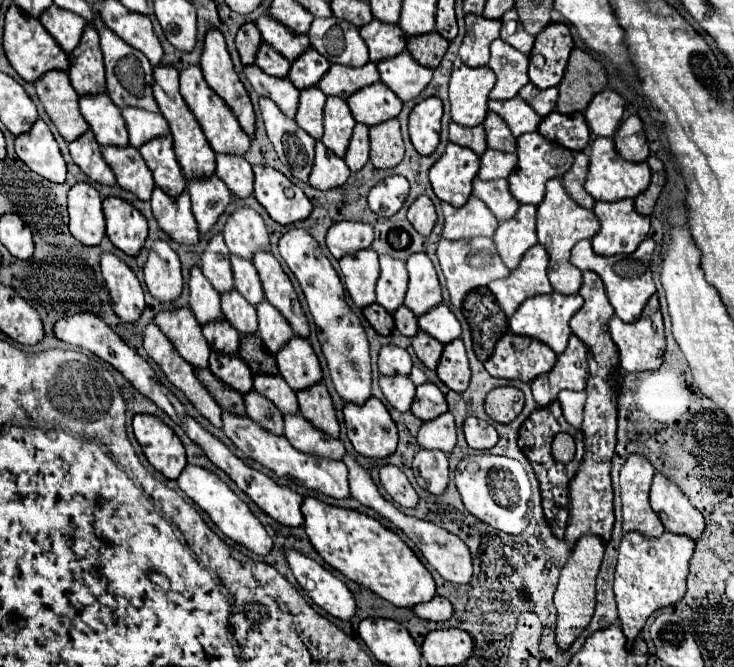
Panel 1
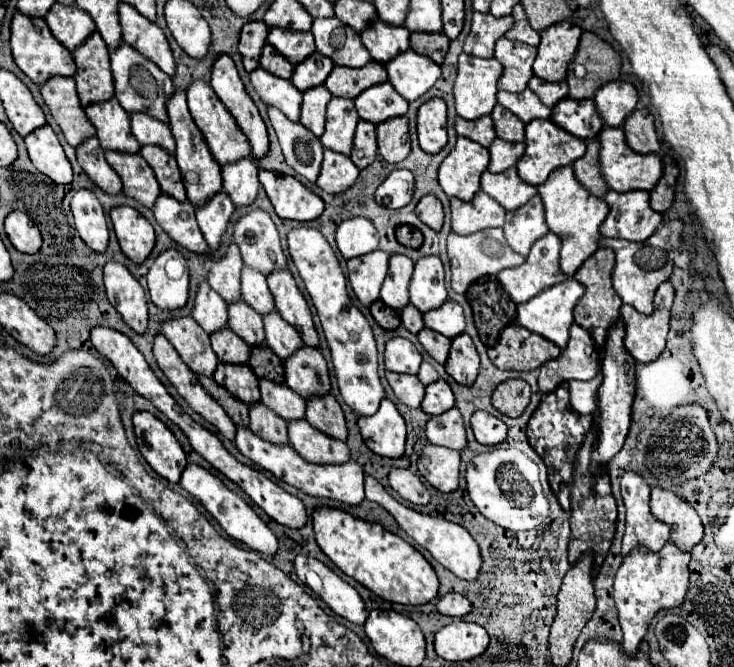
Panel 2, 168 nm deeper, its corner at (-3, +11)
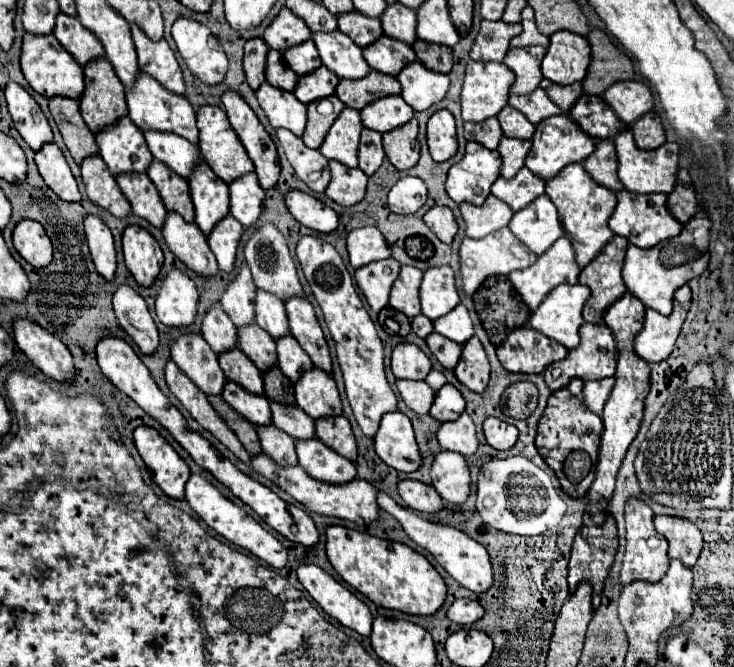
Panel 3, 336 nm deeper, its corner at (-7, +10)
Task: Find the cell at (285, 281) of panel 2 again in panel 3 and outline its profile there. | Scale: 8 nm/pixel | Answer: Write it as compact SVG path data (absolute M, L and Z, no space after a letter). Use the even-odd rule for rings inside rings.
M290 298L286 304L288 320L292 336L298 340L298 344L306 350L310 360L316 368L332 374L332 360L328 352L328 344L324 338L324 332L316 320L314 308L304 298Z

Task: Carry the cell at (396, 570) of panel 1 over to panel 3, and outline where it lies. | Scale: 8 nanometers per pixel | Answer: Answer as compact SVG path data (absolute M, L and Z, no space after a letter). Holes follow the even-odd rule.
M330 526L326 530L326 552L340 578L362 592L376 606L400 610L404 614L432 616L446 600L446 584L442 576L422 554L406 544L380 540L342 526Z

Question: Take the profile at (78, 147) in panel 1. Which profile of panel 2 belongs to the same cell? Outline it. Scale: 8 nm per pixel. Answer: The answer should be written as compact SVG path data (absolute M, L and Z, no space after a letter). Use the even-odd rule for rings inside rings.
M96 137L84 139L76 147L76 157L78 157L78 163L84 169L84 173L106 193L114 195L122 189L122 181L120 181L118 173L108 165L108 161L104 157L104 149L100 147L100 141L96 141Z

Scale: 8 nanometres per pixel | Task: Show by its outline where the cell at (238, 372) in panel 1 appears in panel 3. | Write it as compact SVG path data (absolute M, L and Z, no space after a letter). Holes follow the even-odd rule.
M226 382L222 398L250 424L254 426L270 426L272 424L272 414L270 414L270 404L266 398L248 394L234 382Z

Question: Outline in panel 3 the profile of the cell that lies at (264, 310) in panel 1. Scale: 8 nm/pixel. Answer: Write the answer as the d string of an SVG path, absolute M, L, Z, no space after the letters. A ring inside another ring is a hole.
M284 336L276 344L278 344L278 368L282 370L282 374L286 378L290 378L292 384L298 382L300 374L314 368L310 356L302 350L302 346L296 342L296 338Z

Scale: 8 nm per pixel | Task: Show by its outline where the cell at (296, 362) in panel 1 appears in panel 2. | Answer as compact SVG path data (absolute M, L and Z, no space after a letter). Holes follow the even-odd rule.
M302 345L284 361L286 385L300 393L304 399L324 395L330 391L330 377L326 361L316 347Z

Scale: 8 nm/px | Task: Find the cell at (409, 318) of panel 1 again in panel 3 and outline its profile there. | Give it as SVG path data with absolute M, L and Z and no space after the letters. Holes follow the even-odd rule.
M418 314L414 320L412 320L412 332L420 338L426 338L434 332L434 326L432 326L432 320L428 320L424 314Z

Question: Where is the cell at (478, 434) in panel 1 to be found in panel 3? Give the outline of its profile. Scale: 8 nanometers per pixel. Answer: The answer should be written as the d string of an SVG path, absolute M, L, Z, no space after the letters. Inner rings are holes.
M498 418L484 420L484 434L488 444L496 450L510 450L518 438L518 430L512 424L506 424Z

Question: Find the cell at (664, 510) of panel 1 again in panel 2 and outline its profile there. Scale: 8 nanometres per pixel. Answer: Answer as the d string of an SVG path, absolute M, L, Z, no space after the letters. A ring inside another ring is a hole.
M654 487L650 507L656 519L670 525L670 539L684 551L690 551L702 539L702 521L692 505L676 493Z

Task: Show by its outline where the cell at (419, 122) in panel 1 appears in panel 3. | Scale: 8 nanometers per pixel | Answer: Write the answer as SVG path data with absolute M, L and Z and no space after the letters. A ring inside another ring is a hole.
M438 110L428 120L428 146L430 146L430 156L436 162L446 162L456 154L458 150L456 126L454 126L454 116L448 110Z

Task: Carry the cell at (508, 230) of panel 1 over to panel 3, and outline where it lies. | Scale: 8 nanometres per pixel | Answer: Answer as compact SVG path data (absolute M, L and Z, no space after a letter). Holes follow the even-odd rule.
M546 194L516 212L508 228L538 256L544 254L560 236L564 236L556 206Z

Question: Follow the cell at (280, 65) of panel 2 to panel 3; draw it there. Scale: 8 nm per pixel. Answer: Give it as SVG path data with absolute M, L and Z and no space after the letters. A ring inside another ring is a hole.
M278 50L268 52L266 82L280 88L280 90L286 90L286 92L292 92L296 88L298 76L290 70L290 66L284 62L284 56Z

